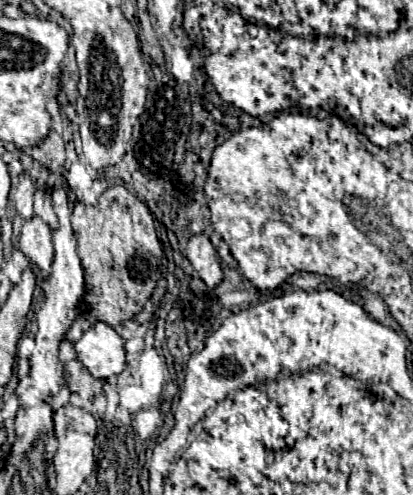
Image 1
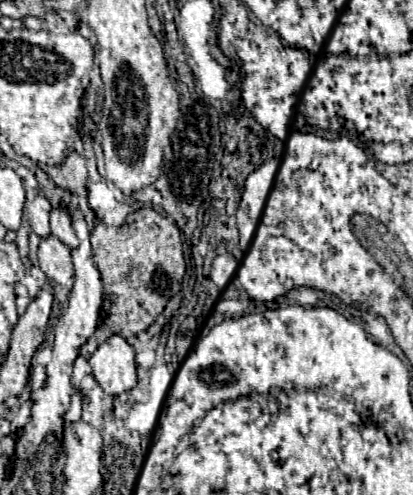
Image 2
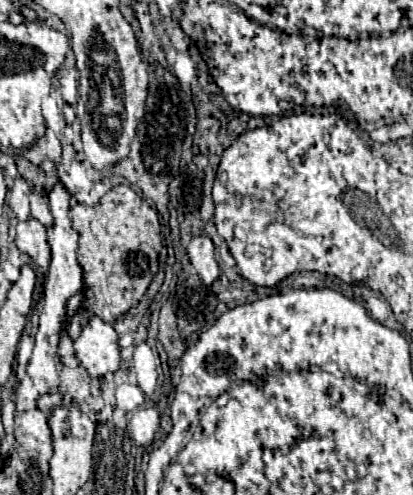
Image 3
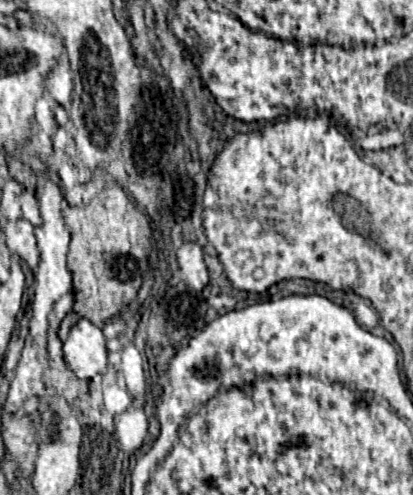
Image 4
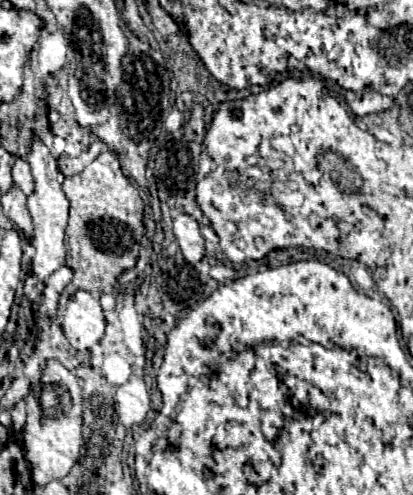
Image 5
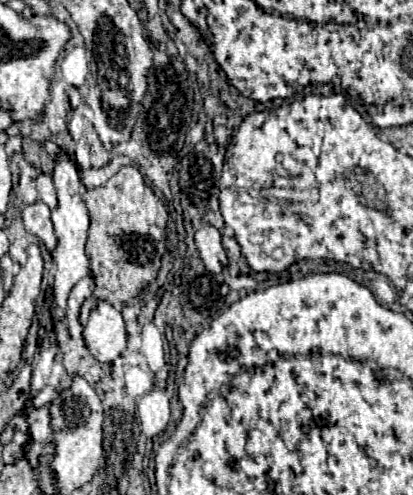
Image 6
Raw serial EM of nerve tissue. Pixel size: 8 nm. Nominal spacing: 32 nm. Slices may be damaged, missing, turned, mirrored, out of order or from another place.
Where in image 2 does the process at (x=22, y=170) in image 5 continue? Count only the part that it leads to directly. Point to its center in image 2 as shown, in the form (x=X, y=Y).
(x=61, y=223)

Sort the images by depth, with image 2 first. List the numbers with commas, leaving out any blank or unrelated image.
2, 1, 3, 4, 6, 5

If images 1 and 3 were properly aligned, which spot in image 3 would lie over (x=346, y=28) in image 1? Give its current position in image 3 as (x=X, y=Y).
(x=349, y=28)

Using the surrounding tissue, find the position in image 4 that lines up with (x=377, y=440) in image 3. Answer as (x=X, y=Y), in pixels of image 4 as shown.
(x=365, y=448)

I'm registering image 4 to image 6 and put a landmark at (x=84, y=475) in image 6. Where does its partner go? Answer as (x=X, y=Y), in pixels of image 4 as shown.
(x=60, y=491)

